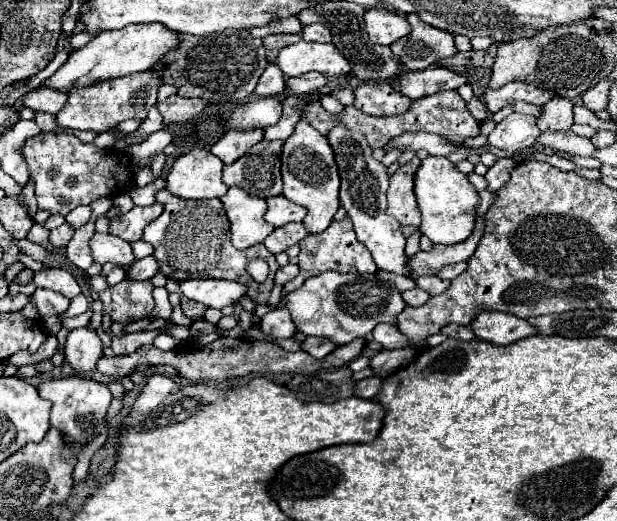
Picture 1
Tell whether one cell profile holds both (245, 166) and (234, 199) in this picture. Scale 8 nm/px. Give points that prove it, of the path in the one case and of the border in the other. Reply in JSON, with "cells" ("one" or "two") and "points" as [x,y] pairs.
{"cells":"two","points":[[229,188],[233,186],[240,187],[240,189],[247,191],[250,195],[255,195],[256,197],[261,197],[266,200]]}

